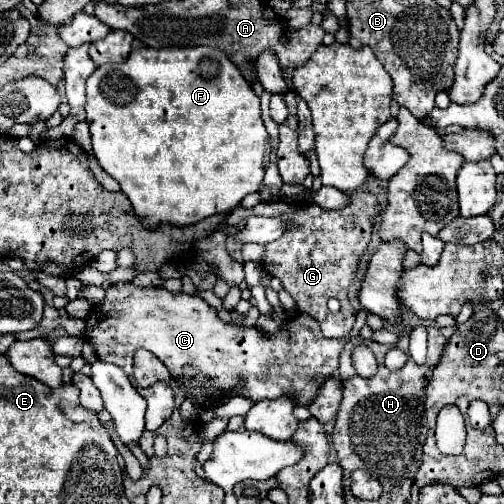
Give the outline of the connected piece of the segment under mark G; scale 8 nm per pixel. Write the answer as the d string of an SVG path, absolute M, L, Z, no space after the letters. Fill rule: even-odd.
M355 192L351 202L341 210L323 210L317 204L289 204L285 200L261 202L251 210L239 206L229 214L227 224L237 226L251 214L285 220L289 226L285 228L283 236L265 246L265 254L261 258L263 270L283 282L283 288L297 302L297 310L315 318L327 338L345 338L349 336L357 314L357 310L349 304L349 286L355 280L359 258L371 242L379 212L379 202L373 194ZM329 298L337 298L341 302L339 312L333 314L327 308Z

